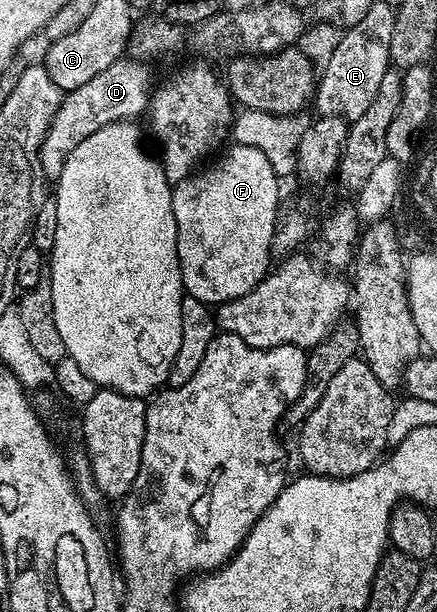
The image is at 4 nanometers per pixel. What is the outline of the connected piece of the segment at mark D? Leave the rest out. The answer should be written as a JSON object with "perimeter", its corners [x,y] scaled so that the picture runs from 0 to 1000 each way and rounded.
{"perimeter":[[[304,95],[270,98],[206,132],[146,155],[89,247],[98,286],[110,296],[133,296],[158,252],[167,252],[167,245],[176,245],[176,239],[185,239],[204,219],[222,219],[233,206],[307,194],[309,188],[325,188],[334,181],[350,136],[339,111],[327,105],[334,103]]]}

